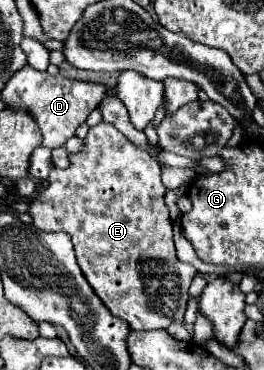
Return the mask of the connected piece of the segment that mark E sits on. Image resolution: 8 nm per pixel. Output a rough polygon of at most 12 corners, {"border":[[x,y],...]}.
{"border":[[110,123],[50,171],[34,225],[72,237],[132,329],[182,323],[160,165]]}

